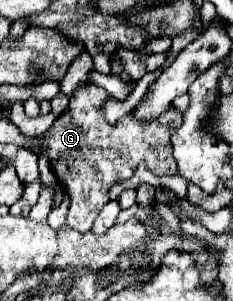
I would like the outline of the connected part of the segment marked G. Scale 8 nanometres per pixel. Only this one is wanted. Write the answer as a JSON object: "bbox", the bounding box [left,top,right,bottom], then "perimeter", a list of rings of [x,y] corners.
{"bbox":[32,83,184,233],"perimeter":[[[84,83],[74,89],[70,95],[68,109],[54,121],[54,125],[40,135],[44,147],[32,149],[38,157],[46,157],[52,165],[52,171],[70,197],[70,209],[66,225],[88,233],[100,209],[108,203],[108,193],[114,185],[124,179],[130,179],[134,169],[140,163],[146,163],[146,169],[156,177],[176,175],[176,161],[172,157],[170,137],[184,123],[182,113],[170,107],[156,121],[136,121],[132,113],[126,113],[118,123],[110,125],[104,119],[104,103],[112,97],[98,85]]]}

